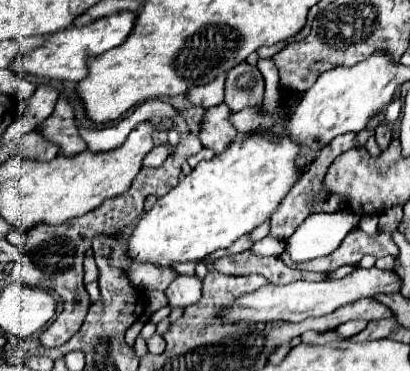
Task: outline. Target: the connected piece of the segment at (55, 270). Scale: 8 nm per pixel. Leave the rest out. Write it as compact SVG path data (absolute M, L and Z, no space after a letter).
M188 132L186 134L186 142L180 142L176 148L174 156L168 156L168 160L160 166L160 168L142 168L138 172L138 178L134 178L130 190L126 190L126 194L120 194L118 198L110 198L106 202L102 202L102 206L98 206L98 210L90 210L90 214L72 218L70 222L62 224L62 226L36 226L28 232L26 238L26 246L22 250L22 254L42 272L38 276L28 274L26 278L22 278L24 284L36 286L36 288L44 288L44 290L52 290L56 292L62 300L64 300L64 310L60 314L60 318L56 318L46 332L42 332L40 336L40 344L44 348L56 348L66 344L82 326L84 318L86 318L86 310L90 308L92 300L84 288L84 268L82 268L82 258L84 252L92 246L92 238L98 234L116 234L122 232L130 222L136 220L136 214L142 214L144 208L144 200L148 194L154 196L164 196L168 194L176 184L178 184L178 176L180 176L180 166L196 152L202 150L200 140L196 138L196 134Z

